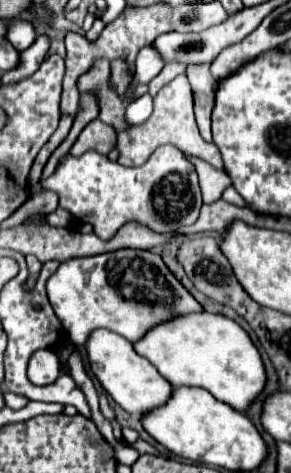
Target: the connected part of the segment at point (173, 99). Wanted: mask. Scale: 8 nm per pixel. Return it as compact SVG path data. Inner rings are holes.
M180 74L178 78L174 78L156 94L154 112L144 124L118 134L118 150L120 150L118 162L122 166L142 166L150 158L150 154L162 144L174 144L182 152L186 152L190 156L198 156L198 158L206 160L208 164L212 164L214 168L222 168L222 158L220 158L218 146L202 140L202 136L198 132L198 124L196 124L196 116L194 116L194 92L192 92L192 86L190 86L186 74Z

